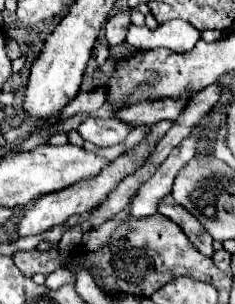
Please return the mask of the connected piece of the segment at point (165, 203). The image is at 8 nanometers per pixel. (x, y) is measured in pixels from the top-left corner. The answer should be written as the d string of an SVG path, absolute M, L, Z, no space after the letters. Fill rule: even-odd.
M166 196L164 200L160 200L160 214L170 218L172 222L176 222L184 234L190 238L190 242L204 254L204 256L212 256L214 248L212 248L212 236L204 230L204 226L196 220L196 216L192 216L186 208L182 208L180 204L176 204L176 200L172 196Z

